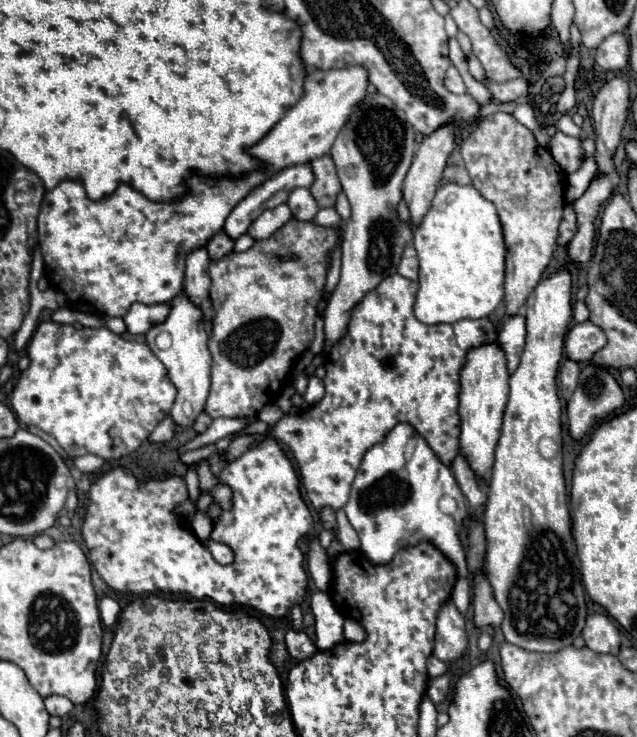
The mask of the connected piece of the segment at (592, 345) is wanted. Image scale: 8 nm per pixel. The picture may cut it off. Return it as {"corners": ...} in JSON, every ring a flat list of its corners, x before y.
{"corners":[[591,322,575,324,565,338,565,352,569,360,589,362,597,350,607,344,605,332]]}

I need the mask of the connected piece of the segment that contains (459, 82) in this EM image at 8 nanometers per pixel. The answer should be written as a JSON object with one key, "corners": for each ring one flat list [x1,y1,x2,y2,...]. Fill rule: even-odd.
{"corners":[[451,66,451,68,447,70,445,86,447,86,447,90,451,90,453,94,465,94,465,92,467,92,467,88,465,88,465,84,463,84,463,78,461,78,461,74,457,72,455,66]]}

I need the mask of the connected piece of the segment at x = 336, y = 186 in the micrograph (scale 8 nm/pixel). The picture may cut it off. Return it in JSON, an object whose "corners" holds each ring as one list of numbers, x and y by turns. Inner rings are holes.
{"corners":[[321,156,317,160,311,162,315,180,311,184,311,194,317,200,319,208,331,208,335,206,337,194,341,192,341,182,337,178,337,170,335,164,331,160,331,156]]}

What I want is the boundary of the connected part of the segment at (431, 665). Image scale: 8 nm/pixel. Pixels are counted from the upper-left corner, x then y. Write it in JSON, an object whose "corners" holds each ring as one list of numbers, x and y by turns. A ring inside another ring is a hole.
{"corners":[[431,656,427,660,427,672,429,672,429,678,435,680,435,678,439,678,439,676,443,676,447,672,447,666,441,660,437,660,435,656]]}

